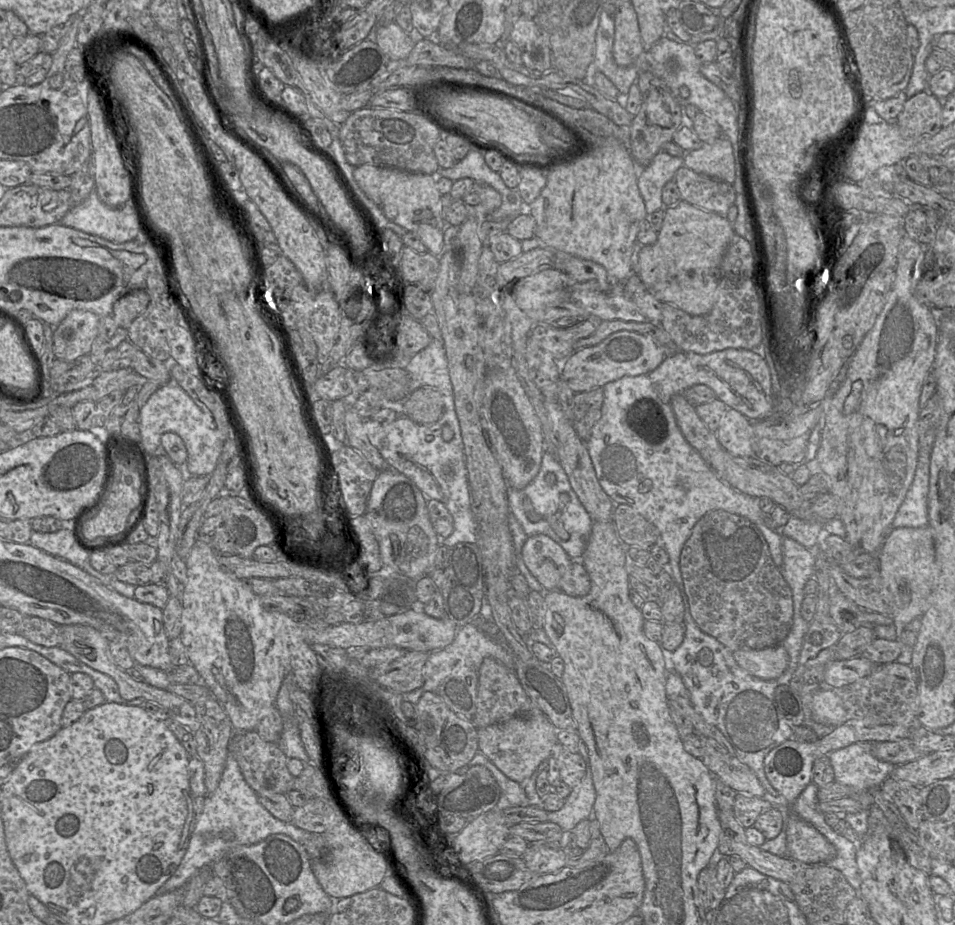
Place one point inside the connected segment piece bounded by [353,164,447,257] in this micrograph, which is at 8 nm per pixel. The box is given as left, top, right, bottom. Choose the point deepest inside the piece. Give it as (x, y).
(411, 200)

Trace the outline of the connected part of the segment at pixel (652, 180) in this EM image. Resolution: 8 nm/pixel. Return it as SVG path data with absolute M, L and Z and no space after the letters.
M660 151L647 166L640 168L637 183L647 214L664 208L662 189L681 166L683 157Z

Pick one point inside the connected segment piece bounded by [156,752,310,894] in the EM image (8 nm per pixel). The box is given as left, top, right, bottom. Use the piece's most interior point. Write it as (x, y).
(232, 816)

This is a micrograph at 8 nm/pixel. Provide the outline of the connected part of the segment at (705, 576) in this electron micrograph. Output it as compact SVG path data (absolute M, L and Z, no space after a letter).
M712 510L706 513L694 525L690 537L683 546L680 554L679 567L683 581L684 605L688 608L692 618L704 633L716 638L733 652L740 649L761 650L783 643L789 634L793 623L793 593L782 575L780 567L775 565L764 535L753 522L743 516L732 514L725 510Z

